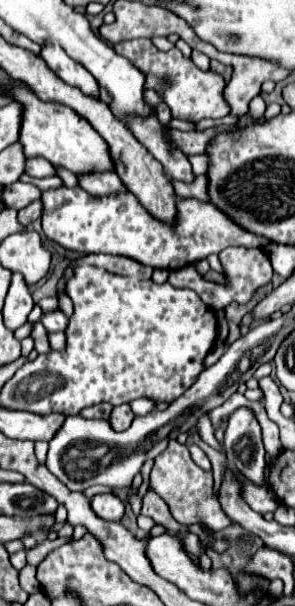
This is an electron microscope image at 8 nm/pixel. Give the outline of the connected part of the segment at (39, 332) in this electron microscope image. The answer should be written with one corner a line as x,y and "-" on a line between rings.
41,322
35,324
31,336
33,336
33,340
35,340
35,350
37,350
39,354
45,354
45,344
49,344
49,338
47,338
49,334
47,334
47,330
41,326

